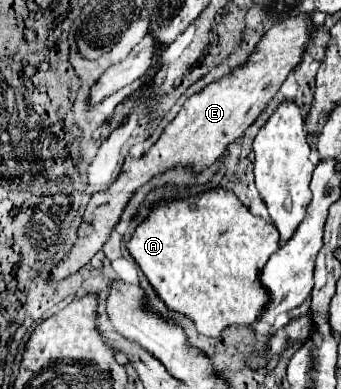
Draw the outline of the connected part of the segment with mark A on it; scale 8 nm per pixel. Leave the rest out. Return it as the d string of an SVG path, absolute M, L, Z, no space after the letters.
M217 188L197 198L161 204L153 208L147 220L133 232L127 248L131 256L139 262L141 270L145 272L161 300L167 304L167 308L175 306L175 312L189 316L203 336L217 338L223 328L231 324L251 326L265 312L269 304L269 292L261 286L259 276L271 254L275 254L279 248L279 232L263 218L253 216L235 198L233 192Z

